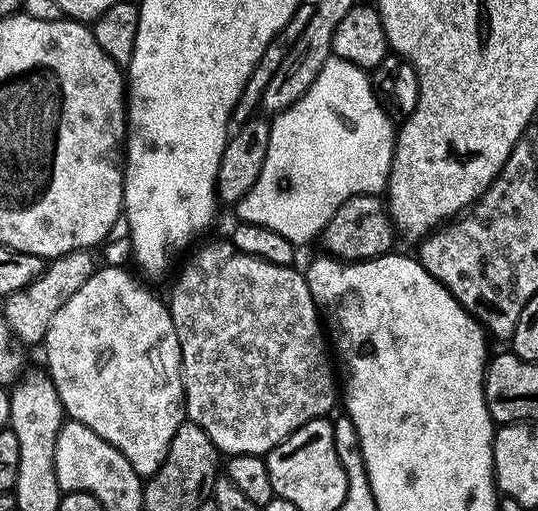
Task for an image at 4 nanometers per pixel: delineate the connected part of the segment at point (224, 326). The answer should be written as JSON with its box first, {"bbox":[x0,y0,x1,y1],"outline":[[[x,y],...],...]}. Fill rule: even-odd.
{"bbox":[167,242,339,455],"outline":[[[232,242],[213,243],[205,247],[185,268],[181,276],[173,283],[173,292],[167,295],[167,306],[171,313],[171,321],[175,321],[175,333],[179,337],[181,350],[181,376],[185,390],[185,413],[188,422],[199,425],[207,437],[216,445],[218,452],[231,455],[268,455],[275,445],[279,445],[295,429],[307,425],[307,421],[328,416],[329,410],[339,403],[339,383],[333,380],[333,363],[329,360],[329,351],[325,348],[326,332],[323,330],[323,320],[311,297],[311,289],[307,285],[304,274],[296,266],[280,267],[271,265],[262,259],[244,255],[234,249]]]}

